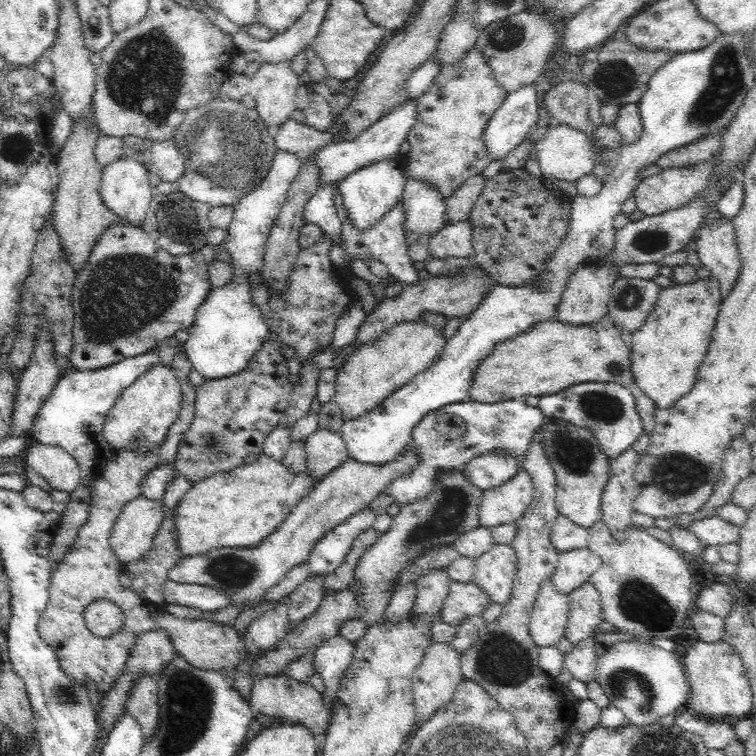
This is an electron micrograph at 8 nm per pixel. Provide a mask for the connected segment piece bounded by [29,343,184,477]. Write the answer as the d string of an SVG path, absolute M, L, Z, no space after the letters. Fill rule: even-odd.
M163 343L158 348L158 352L140 354L107 368L74 371L63 375L42 403L29 434L42 445L59 447L68 452L68 455L74 457L79 464L80 474L83 477L91 473L96 475L96 472L104 468L104 464L108 463L113 456L113 449L102 432L105 418L116 399L154 365L167 363L170 366L174 357L182 353L184 353L183 344L170 348Z

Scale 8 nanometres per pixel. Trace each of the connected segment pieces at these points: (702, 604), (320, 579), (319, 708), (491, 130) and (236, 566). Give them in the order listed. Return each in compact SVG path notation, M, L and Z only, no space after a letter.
M713 583L704 587L694 600L694 607L725 619L733 606L736 592L733 586Z
M309 575L309 577L290 594L286 604L288 605L288 621L290 632L301 620L310 614L314 614L320 608L322 596L325 595L324 575Z
M285 674L254 677L248 703L255 715L262 712L269 717L282 718L284 716L286 723L304 725L317 739L320 739L326 732L331 716L331 711L323 704L322 694L316 691L312 685L298 682Z
M532 83L514 90L503 103L492 114L484 132L490 160L494 162L503 161L539 120L540 106Z
M412 441L394 460L384 464L371 464L348 458L322 480L317 481L307 498L296 504L283 523L258 547L218 547L203 555L182 557L171 566L168 579L178 580L181 584L194 582L210 585L214 589L223 590L231 597L228 608L232 610L235 608L231 606L256 602L279 584L291 568L308 560L312 547L324 535L346 522L350 516L368 507L394 480L402 478L408 471L419 466L420 461L419 446Z

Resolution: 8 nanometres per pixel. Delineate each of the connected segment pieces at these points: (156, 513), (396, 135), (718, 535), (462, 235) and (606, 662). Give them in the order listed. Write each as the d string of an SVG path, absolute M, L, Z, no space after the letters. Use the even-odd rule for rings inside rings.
M140 494L121 508L109 543L123 566L142 559L152 548L153 540L164 520L161 501Z
M410 100L406 103L398 109L392 109L389 115L369 126L354 140L330 143L315 151L315 160L318 160L319 168L322 169L322 175L319 176L319 186L332 184L336 180L344 180L344 177L352 173L354 169L368 165L370 162L399 155L401 144L407 139L408 132L414 127L415 120L419 116L418 101Z
M717 514L695 520L688 528L703 548L739 542L740 527L730 524Z
M469 220L456 224L445 224L439 231L429 238L429 256L434 258L471 257L472 225Z
M620 641L607 648L607 651L597 658L596 681L604 694L609 698L609 704L622 710L630 725L642 728L658 723L664 716L677 714L686 707L688 700L688 679L682 669L681 657L676 652L666 651L652 643L639 641Z

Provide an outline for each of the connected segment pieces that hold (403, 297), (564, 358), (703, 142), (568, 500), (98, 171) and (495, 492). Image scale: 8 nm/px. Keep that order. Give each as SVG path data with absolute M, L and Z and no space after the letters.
M476 262L464 265L455 272L455 275L434 276L427 280L414 281L398 296L381 300L374 308L374 312L364 318L356 334L356 344L370 344L394 325L401 322L421 321L430 313L439 313L446 318L466 318L483 303L483 298L494 285L494 277Z
M611 316L584 326L568 326L558 321L546 321L528 328L526 332L504 343L496 344L491 354L480 363L475 374L475 383L471 388L471 400L474 402L502 402L504 400L523 399L526 396L555 395L564 388L588 382L616 383L629 387L635 382L635 374L630 374L631 350L620 336L619 326Z
M722 134L708 136L688 143L686 147L680 147L656 160L655 165L661 170L669 168L694 167L698 163L704 163L713 158L720 148Z
M546 416L539 431L545 457L556 477L555 503L560 515L570 517L578 525L589 529L600 518L602 491L610 478L610 459L604 454L600 440L592 429L574 425L562 417Z
M76 126L71 135L66 137L59 152L59 159L56 160L59 185L54 194L55 203L50 221L52 227L56 229L56 234L60 235L60 246L65 254L65 262L71 266L74 275L78 275L84 266L87 266L92 248L106 227L128 225L126 218L119 218L104 206L99 195L103 168L94 154L99 134L97 126L92 128Z
M526 469L517 472L499 487L483 492L478 507L479 525L492 528L517 521L532 504L535 489Z

